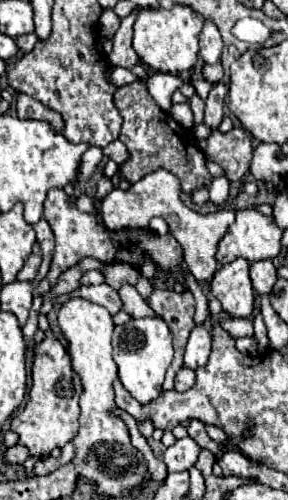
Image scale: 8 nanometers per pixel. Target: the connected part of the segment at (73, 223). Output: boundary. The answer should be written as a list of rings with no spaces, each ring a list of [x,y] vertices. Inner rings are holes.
[[[52,188],[44,200],[44,216],[48,220],[48,224],[52,226],[54,238],[56,238],[56,250],[54,250],[54,258],[52,258],[52,266],[48,276],[38,284],[36,292],[40,296],[48,294],[48,290],[56,284],[58,276],[68,270],[70,266],[74,266],[80,258],[84,256],[94,256],[100,262],[108,262],[108,264],[130,264],[130,266],[142,266],[144,258],[150,256],[154,260],[156,266],[160,266],[166,274],[174,274],[180,270],[182,264],[182,248],[176,242],[174,236],[166,234],[166,236],[158,236],[150,230],[142,230],[142,232],[112,232],[108,228],[104,228],[102,224],[96,222],[96,218],[92,214],[84,214],[74,206],[74,200],[62,190],[62,188]]]

